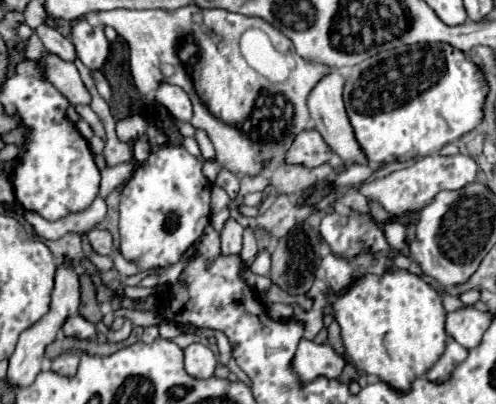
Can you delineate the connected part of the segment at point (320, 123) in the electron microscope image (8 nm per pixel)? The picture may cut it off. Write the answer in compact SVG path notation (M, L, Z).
M331 72L329 76L325 76L315 88L313 92L309 94L309 112L311 112L311 118L315 120L315 128L319 130L319 134L323 136L323 140L327 142L327 146L349 166L349 164L367 164L367 156L363 154L357 138L355 138L355 132L353 132L353 126L347 118L347 112L345 112L345 106L343 106L343 78L339 76L339 72Z

